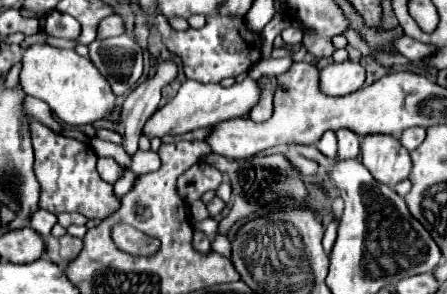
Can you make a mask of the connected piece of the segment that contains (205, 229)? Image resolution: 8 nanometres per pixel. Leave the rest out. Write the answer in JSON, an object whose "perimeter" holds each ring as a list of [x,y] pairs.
{"perimeter":[[[208,218],[202,222],[192,222],[192,224],[195,230],[202,231],[211,241],[214,239],[218,228],[218,221],[216,219]]]}

